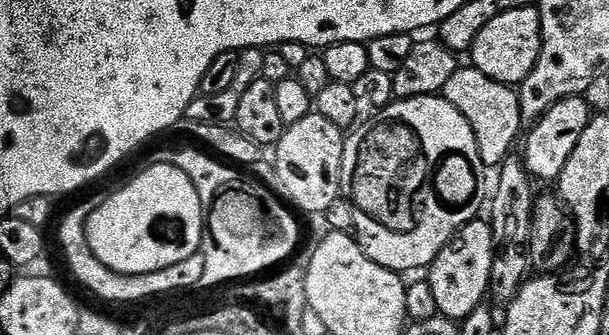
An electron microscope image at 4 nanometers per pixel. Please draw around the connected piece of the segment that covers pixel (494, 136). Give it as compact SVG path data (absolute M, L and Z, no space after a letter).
M459 67L451 79L447 79L447 87L443 96L467 123L471 123L471 131L475 131L475 143L479 147L479 159L483 159L486 170L493 171L507 160L514 152L513 144L522 136L521 104L519 92L512 85L495 83L495 79L487 79L483 71L472 67Z

